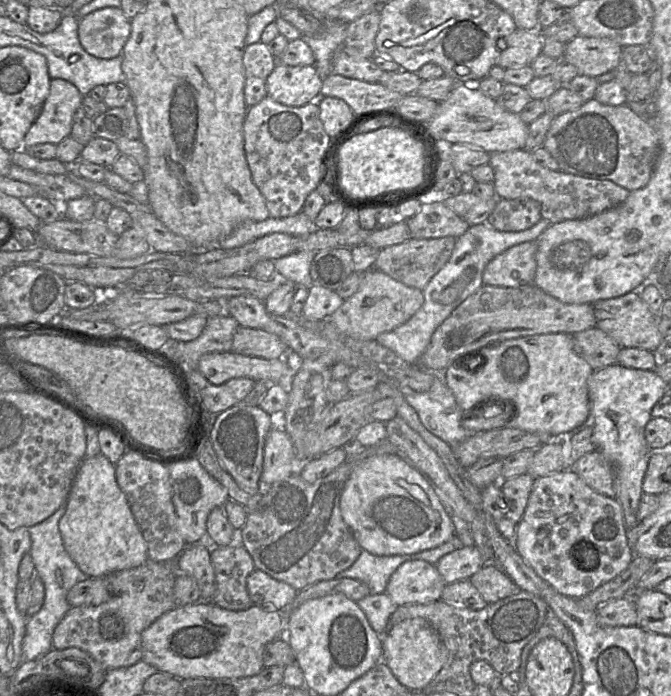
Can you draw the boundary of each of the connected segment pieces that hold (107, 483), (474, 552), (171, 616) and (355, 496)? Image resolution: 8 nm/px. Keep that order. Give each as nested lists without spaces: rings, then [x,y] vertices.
[[[102,453],[81,462],[66,500],[65,513],[59,520],[59,531],[65,550],[88,577],[134,568],[148,559],[147,544],[117,484],[115,465]]]
[[[461,546],[453,552],[442,556],[435,566],[445,584],[451,584],[469,579],[486,563],[478,548]]]
[[[198,603],[185,606],[175,607],[174,609],[164,613],[158,619],[156,619],[149,627],[147,627],[141,635],[142,639],[142,660],[153,665],[158,671],[165,672],[169,675],[173,675],[178,679],[185,678],[243,678],[254,676],[258,674],[263,668],[262,653],[269,642],[280,637],[282,633],[285,633],[285,616],[282,612],[267,608],[268,605],[262,605],[264,607],[253,605],[249,609],[244,611],[230,611],[220,608],[214,603]]]
[[[396,454],[371,456],[354,466],[341,494],[340,512],[362,550],[377,556],[418,553],[455,535],[454,525],[430,484]]]

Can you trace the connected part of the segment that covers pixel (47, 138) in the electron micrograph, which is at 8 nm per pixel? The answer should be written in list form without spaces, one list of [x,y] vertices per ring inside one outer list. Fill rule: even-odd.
[[[51,79],[49,94],[39,116],[26,133],[21,150],[26,151],[29,147],[45,143],[58,145],[62,140],[69,137],[72,130],[74,114],[82,106],[82,100],[83,95],[75,85],[64,79]]]

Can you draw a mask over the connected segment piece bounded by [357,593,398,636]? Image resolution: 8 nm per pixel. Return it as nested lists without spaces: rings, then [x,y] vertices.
[[[386,594],[368,595],[357,601],[372,629],[380,636],[388,630],[389,620],[398,606]]]

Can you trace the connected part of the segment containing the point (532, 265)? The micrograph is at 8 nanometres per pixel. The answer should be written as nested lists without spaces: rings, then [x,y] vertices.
[[[536,241],[512,246],[486,265],[483,285],[519,288],[533,285],[536,274]]]

